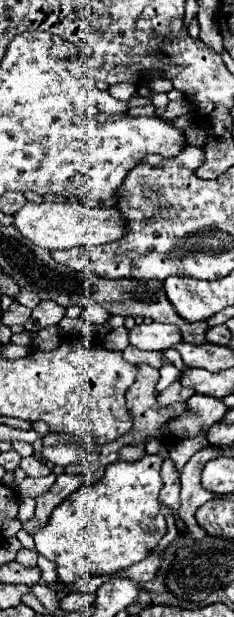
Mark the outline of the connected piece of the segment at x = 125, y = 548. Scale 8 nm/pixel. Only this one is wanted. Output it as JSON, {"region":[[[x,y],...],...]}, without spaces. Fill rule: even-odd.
{"region":[[[146,454],[136,462],[114,462],[106,466],[106,472],[98,484],[86,484],[74,494],[70,494],[60,506],[54,508],[44,528],[34,534],[36,550],[46,556],[58,568],[58,580],[62,584],[72,584],[84,574],[90,576],[112,576],[118,570],[124,570],[140,560],[144,560],[164,538],[166,520],[158,510],[158,494],[164,486],[162,476],[162,458]]]}

